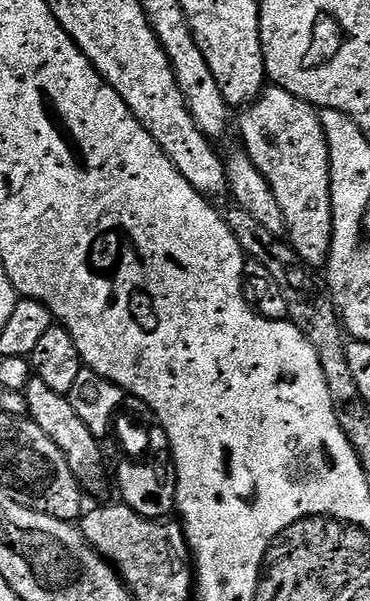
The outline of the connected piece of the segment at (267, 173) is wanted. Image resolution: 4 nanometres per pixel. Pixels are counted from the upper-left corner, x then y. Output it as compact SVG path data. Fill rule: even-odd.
M269 87L262 92L261 96L244 110L245 113L241 117L241 141L245 144L245 149L249 152L248 160L260 171L263 179L269 184L269 190L273 192L275 203L279 207L281 213L325 213L325 205L331 205L331 187L329 186L329 144L325 138L325 132L321 126L321 113L308 101L304 101L302 97L291 95L285 89Z

